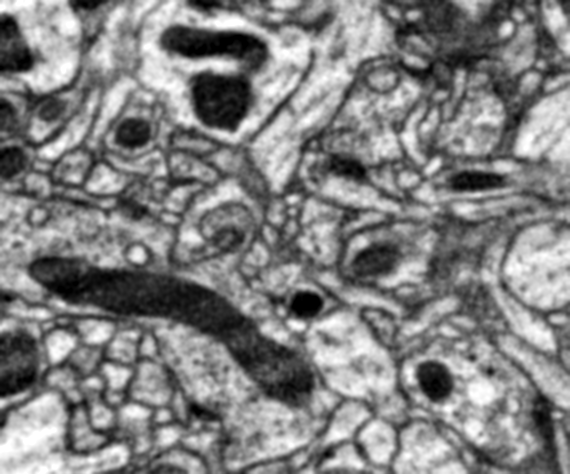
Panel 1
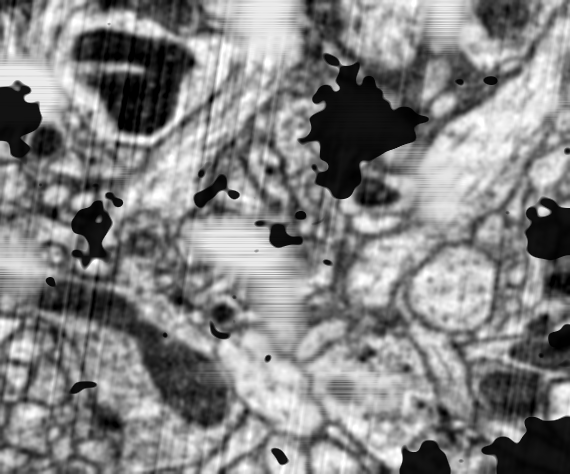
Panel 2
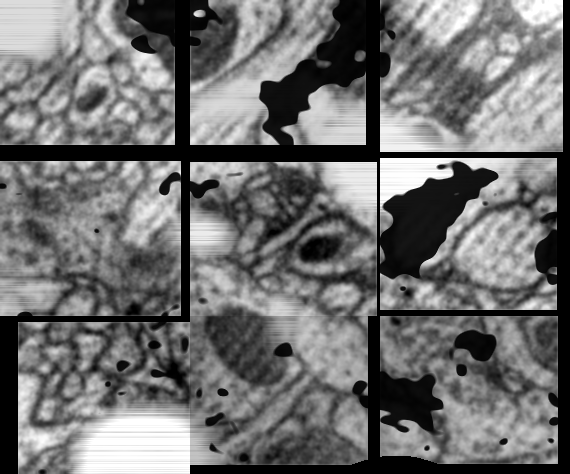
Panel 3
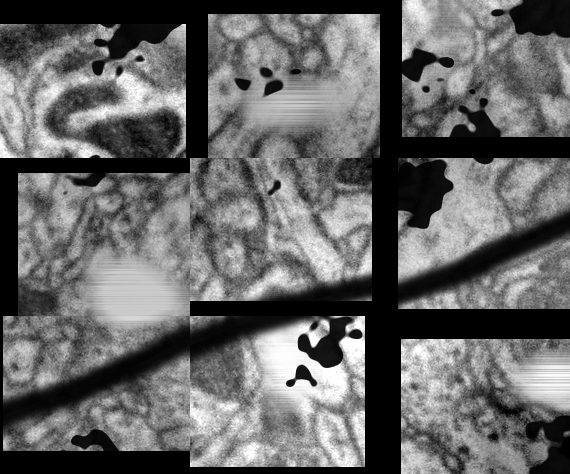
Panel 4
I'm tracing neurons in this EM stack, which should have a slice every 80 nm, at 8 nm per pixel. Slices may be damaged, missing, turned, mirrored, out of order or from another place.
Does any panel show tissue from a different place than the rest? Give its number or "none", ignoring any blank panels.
none

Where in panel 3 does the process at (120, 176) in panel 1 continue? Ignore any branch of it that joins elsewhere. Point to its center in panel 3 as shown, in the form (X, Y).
(52, 139)

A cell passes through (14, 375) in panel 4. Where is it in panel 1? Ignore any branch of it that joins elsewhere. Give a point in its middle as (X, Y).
(94, 332)

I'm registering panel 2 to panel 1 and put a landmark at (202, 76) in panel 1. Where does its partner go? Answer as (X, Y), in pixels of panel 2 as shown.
(122, 78)

